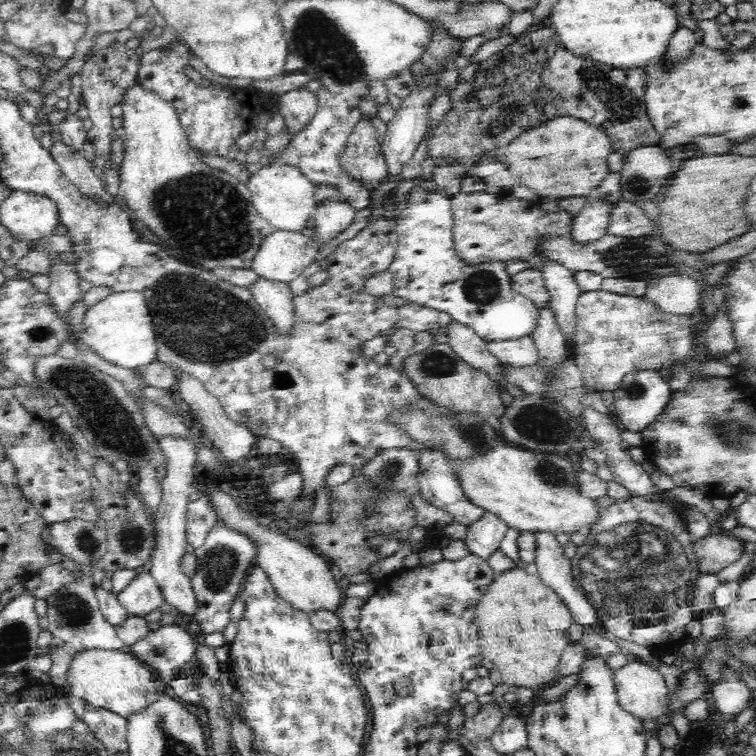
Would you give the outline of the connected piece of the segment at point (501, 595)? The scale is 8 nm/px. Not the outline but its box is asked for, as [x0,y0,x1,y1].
[475,568,573,691]

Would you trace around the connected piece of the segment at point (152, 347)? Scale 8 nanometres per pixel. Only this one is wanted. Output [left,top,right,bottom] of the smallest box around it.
[80,292,158,371]

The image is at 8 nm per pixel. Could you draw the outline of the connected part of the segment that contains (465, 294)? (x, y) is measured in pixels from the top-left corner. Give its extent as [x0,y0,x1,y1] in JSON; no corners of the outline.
[388,186,540,343]

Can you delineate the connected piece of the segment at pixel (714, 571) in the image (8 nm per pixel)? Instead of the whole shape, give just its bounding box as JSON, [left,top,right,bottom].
[693,532,746,576]

